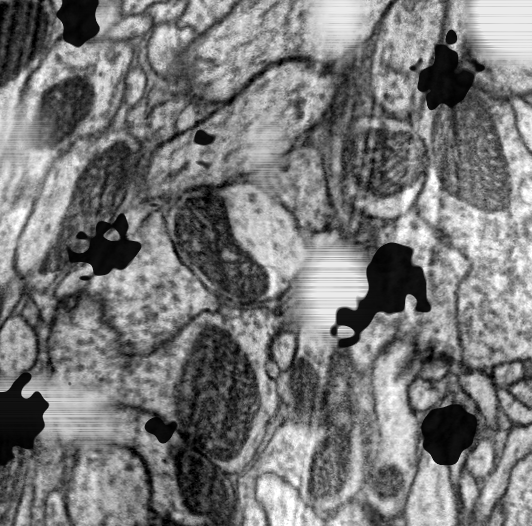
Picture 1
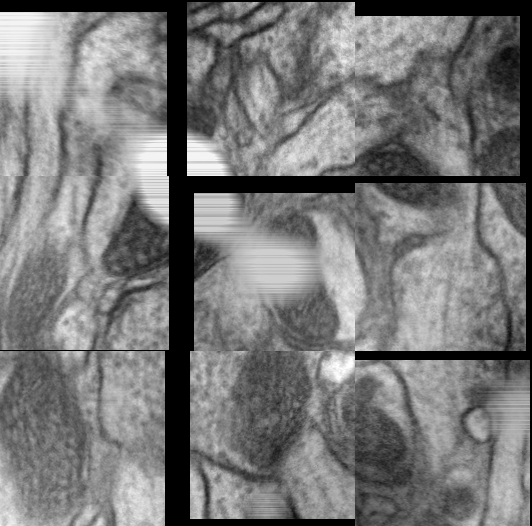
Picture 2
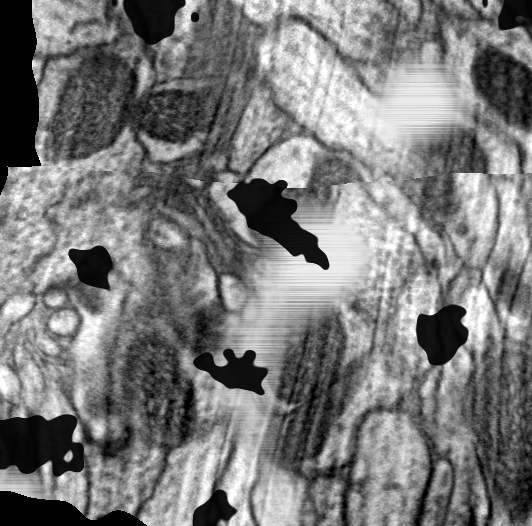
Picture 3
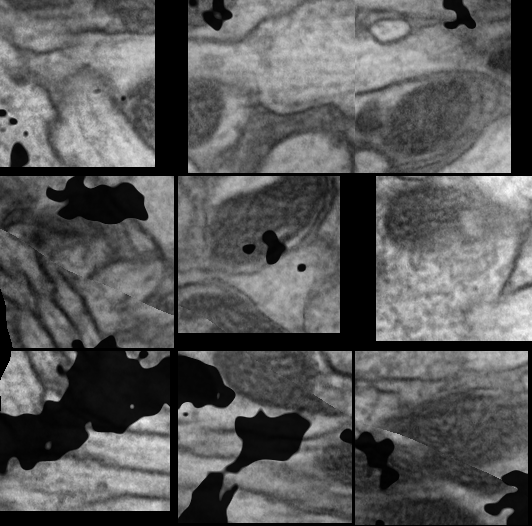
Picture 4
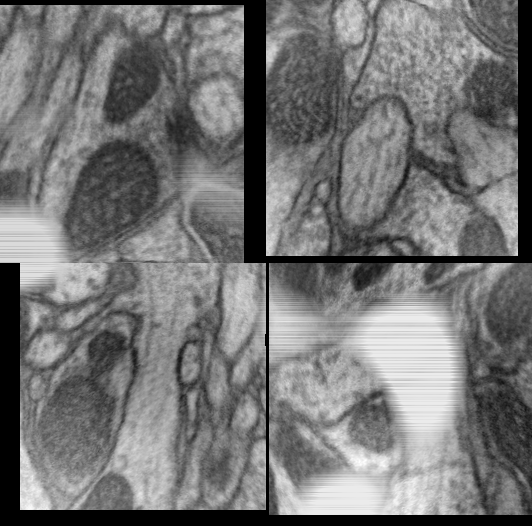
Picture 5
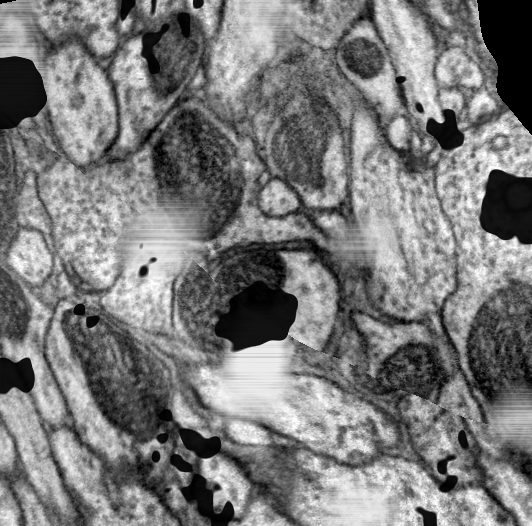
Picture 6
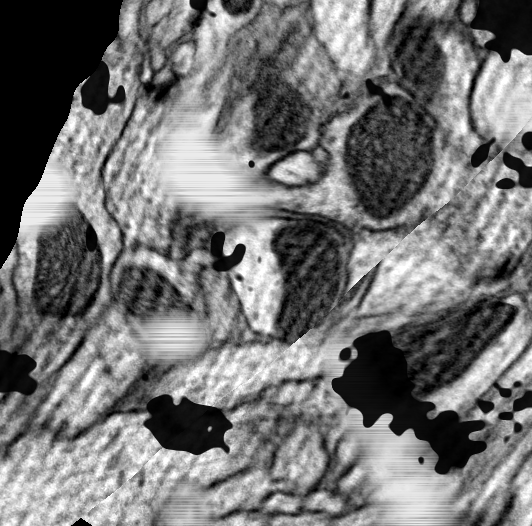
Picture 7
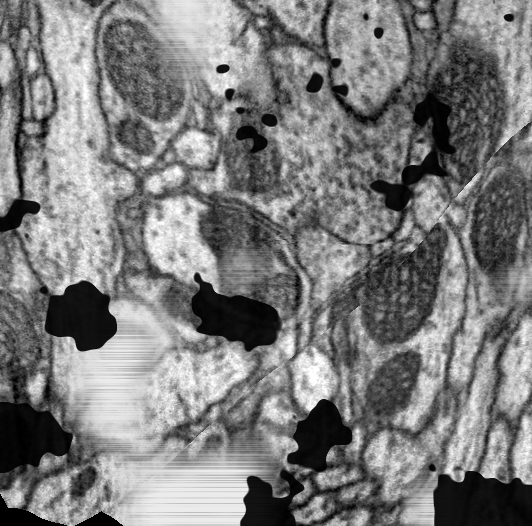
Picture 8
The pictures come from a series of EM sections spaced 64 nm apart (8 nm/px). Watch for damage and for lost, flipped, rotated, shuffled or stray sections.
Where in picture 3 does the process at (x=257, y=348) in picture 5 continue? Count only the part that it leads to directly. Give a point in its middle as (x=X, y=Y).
(x=32, y=380)

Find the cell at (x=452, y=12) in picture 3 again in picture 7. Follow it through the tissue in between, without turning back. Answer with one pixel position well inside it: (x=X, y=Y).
(x=338, y=505)

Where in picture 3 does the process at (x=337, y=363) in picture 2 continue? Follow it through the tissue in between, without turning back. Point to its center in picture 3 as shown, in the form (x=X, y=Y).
(x=232, y=293)

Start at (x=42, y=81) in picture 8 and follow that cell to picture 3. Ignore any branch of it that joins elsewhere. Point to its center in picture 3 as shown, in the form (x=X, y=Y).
(x=62, y=322)

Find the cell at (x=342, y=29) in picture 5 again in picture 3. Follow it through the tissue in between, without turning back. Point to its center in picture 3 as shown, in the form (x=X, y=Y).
(x=473, y=318)

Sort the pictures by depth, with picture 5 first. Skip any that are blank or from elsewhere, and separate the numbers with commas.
5, 8, 4, 2, 6, 7, 1, 3

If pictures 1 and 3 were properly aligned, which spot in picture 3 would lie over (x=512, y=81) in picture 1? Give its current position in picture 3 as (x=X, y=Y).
(x=48, y=35)

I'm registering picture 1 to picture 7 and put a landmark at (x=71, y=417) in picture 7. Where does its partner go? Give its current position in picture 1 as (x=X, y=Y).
(x=405, y=16)

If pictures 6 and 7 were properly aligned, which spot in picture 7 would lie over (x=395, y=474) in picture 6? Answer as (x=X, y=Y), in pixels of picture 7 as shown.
(x=128, y=431)

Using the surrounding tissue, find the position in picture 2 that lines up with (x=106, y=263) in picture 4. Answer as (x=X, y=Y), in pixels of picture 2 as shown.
(x=280, y=87)

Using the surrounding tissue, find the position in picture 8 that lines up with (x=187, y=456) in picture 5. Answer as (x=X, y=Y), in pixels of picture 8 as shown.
(x=22, y=8)

